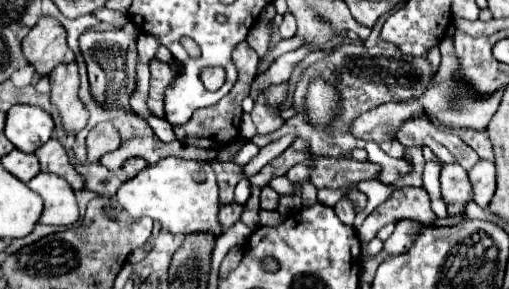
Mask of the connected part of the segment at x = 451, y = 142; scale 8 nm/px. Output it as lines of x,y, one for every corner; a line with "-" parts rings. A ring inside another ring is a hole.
426,116
404,122
396,134
396,140
406,146
428,146
440,158
440,162
456,162
466,170
474,168
474,164
480,160
468,144
452,134
452,130
432,124

